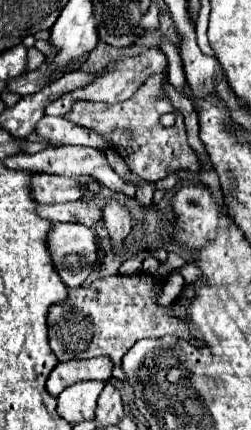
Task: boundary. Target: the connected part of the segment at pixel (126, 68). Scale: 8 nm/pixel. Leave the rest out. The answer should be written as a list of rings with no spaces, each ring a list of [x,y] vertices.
[[[149,48],[149,50],[145,50],[137,58],[123,58],[119,62],[111,64],[109,72],[105,72],[103,76],[99,76],[87,88],[81,88],[81,90],[75,90],[71,94],[65,94],[57,102],[49,104],[47,110],[45,110],[45,114],[49,114],[49,116],[65,116],[71,110],[73,102],[77,102],[77,100],[93,100],[93,102],[107,102],[107,104],[129,100],[129,96],[133,96],[139,90],[139,86],[145,84],[145,80],[149,76],[153,76],[153,74],[165,74],[165,70],[167,70],[167,58],[165,58],[165,54],[159,48]]]

